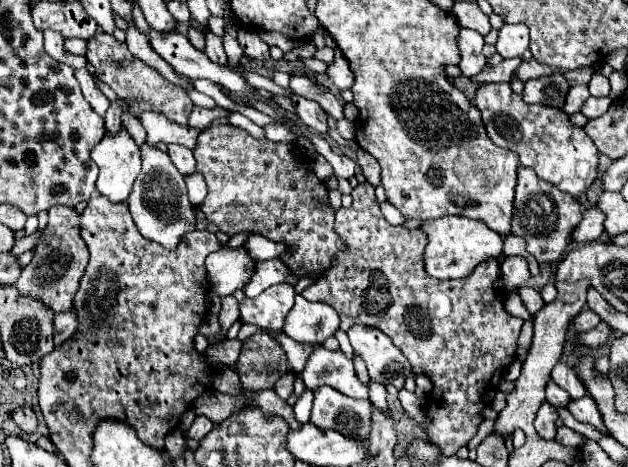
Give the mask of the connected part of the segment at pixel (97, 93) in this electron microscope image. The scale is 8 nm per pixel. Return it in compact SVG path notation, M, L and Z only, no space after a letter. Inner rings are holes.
M82 68L82 70L76 70L76 78L78 78L78 82L80 82L80 88L82 88L82 94L84 94L86 102L94 108L94 112L98 112L98 116L104 118L106 110L110 108L110 100L108 100L108 98L104 96L104 92L96 86L94 76L92 76L86 68Z

